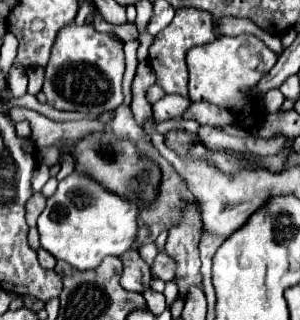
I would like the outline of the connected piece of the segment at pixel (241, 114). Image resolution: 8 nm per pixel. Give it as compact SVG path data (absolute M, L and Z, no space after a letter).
M237 35L237 37L219 37L213 43L191 47L187 51L187 67L189 67L189 99L193 103L207 101L235 115L233 127L243 129L245 119L255 115L255 103L249 101L247 91L259 83L259 79L271 71L277 63L277 55L257 37L253 35Z

